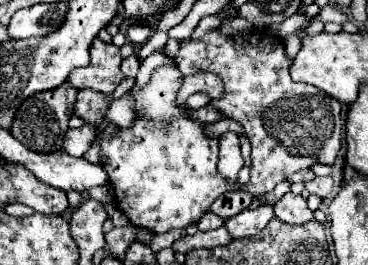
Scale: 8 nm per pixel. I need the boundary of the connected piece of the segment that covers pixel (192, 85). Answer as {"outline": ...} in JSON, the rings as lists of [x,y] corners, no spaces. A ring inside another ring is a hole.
{"outline":[[[197,72],[195,76],[185,76],[183,86],[177,94],[177,104],[185,104],[185,100],[195,92],[205,92],[211,98],[219,98],[219,96],[223,96],[223,82],[215,74],[207,74],[207,72]]]}

